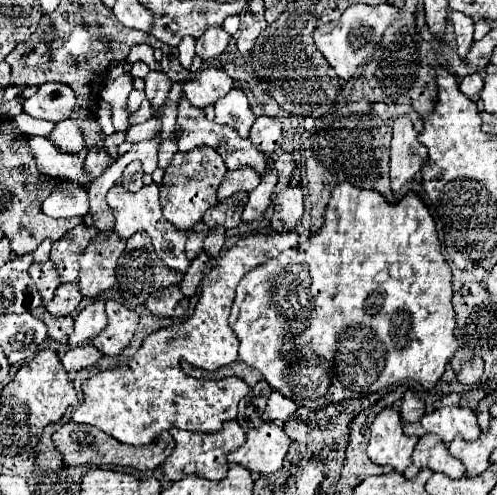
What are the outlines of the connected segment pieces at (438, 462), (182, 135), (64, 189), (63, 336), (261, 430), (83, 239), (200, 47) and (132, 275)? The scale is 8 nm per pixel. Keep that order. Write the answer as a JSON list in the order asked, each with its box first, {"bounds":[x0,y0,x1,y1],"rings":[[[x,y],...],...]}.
[{"bounds":[405,435,465,479],"rings":[[[423,435],[413,451],[413,465],[405,469],[405,477],[413,479],[417,471],[431,469],[449,475],[451,479],[461,479],[465,475],[465,467],[461,461],[451,459],[447,447],[435,435]]]},{"bounds":[175,99,269,175],"rings":[[[181,99],[179,101],[179,117],[177,117],[177,133],[175,133],[175,143],[177,143],[177,149],[179,151],[189,151],[193,147],[199,147],[199,145],[207,145],[207,147],[213,147],[225,161],[227,169],[239,169],[243,165],[249,165],[253,169],[257,169],[261,175],[269,173],[269,165],[267,165],[267,159],[261,151],[257,151],[257,147],[253,147],[253,143],[249,139],[243,139],[239,137],[239,133],[229,127],[229,125],[217,125],[215,121],[207,119],[203,111],[197,111],[195,107],[191,107],[191,103],[187,99]]]},{"bounds":[41,181,89,217],"rings":[[[77,181],[59,183],[41,205],[49,217],[83,217],[89,211],[87,189]]]},{"bounds":[31,307,73,343],"rings":[[[37,307],[31,311],[33,317],[41,319],[47,327],[47,333],[57,343],[67,343],[67,337],[73,333],[73,317],[53,317],[45,311],[45,307]]]},{"bounds":[227,423,291,475],"rings":[[[263,423],[261,427],[251,429],[247,433],[245,445],[237,449],[237,451],[253,451],[253,455],[245,459],[243,455],[231,453],[227,459],[229,459],[229,463],[239,463],[239,461],[253,463],[253,473],[271,475],[271,473],[281,471],[289,443],[291,441],[285,435],[283,427],[279,427],[275,423]]]},{"bounds":[51,225,99,283],"rings":[[[77,225],[75,229],[67,231],[61,239],[57,239],[51,247],[51,261],[55,263],[61,283],[75,283],[79,275],[79,255],[87,249],[93,237],[99,235],[97,227]]]},{"bounds":[197,27,231,61],"rings":[[[209,27],[203,37],[197,39],[197,55],[203,61],[209,61],[213,57],[219,57],[231,41],[231,35],[223,27]]]},{"bounds":[101,231,183,309],"rings":[[[139,231],[135,233],[131,239],[127,239],[127,245],[125,245],[125,251],[117,263],[117,283],[113,289],[105,291],[101,295],[103,301],[107,299],[113,299],[117,303],[123,303],[125,307],[129,309],[135,309],[137,305],[145,305],[147,303],[147,297],[155,291],[161,291],[165,287],[171,287],[171,285],[179,285],[183,279],[183,273],[177,273],[177,271],[171,271],[167,265],[163,265],[161,259],[157,259],[155,251],[153,251],[153,243],[151,243],[151,237],[145,233],[145,231]]]}]

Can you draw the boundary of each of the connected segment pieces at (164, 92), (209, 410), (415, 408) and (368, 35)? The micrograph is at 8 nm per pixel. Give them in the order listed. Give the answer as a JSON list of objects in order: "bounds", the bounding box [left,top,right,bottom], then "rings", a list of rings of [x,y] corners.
[{"bounds":[145,69,173,111],"rings":[[[155,69],[149,71],[149,75],[145,77],[145,93],[147,93],[147,99],[153,103],[155,111],[167,101],[171,87],[173,87],[173,81],[163,71],[155,71]]]},{"bounds":[71,233,297,445],"rings":[[[297,233],[255,235],[241,239],[235,247],[231,247],[217,265],[205,273],[193,317],[151,333],[139,347],[139,355],[135,355],[127,365],[93,375],[93,379],[83,384],[85,399],[71,413],[71,419],[75,423],[89,423],[127,445],[149,445],[171,427],[203,433],[221,431],[225,421],[237,417],[237,405],[249,393],[249,385],[241,379],[189,379],[181,369],[181,361],[189,361],[205,371],[215,371],[237,359],[239,339],[227,321],[235,287],[247,271],[297,245],[297,237]]]},{"bounds":[399,391,425,423],"rings":[[[407,391],[403,395],[403,403],[401,403],[399,413],[401,413],[401,421],[403,423],[415,423],[417,419],[423,417],[425,405],[423,405],[423,401],[413,391]]]},{"bounds":[313,3,399,81],"rings":[[[357,3],[345,9],[345,13],[341,15],[341,19],[337,23],[327,23],[315,29],[313,39],[317,49],[325,55],[325,59],[329,61],[329,65],[335,69],[335,73],[349,81],[357,69],[375,53],[375,47],[379,45],[379,41],[383,39],[385,29],[393,23],[393,19],[397,19],[399,9],[389,5],[389,3],[381,3],[381,5],[365,5],[365,3]]]}]

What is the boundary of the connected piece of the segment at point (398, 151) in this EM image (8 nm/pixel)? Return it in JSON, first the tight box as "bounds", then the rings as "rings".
{"bounds":[391,117,427,193],"rings":[[[399,117],[393,123],[391,141],[391,189],[399,193],[403,185],[415,177],[425,165],[427,149],[419,143],[419,133],[415,131],[409,117]]]}

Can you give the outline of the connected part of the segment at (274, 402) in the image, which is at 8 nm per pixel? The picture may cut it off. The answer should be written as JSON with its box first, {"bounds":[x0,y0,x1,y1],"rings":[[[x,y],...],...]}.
{"bounds":[263,391,297,423],"rings":[[[273,391],[267,401],[267,409],[263,413],[263,421],[275,421],[275,423],[285,423],[293,413],[297,405],[291,399],[285,399],[281,393]]]}

